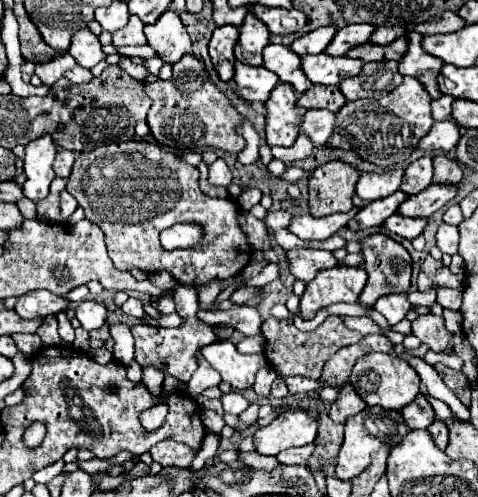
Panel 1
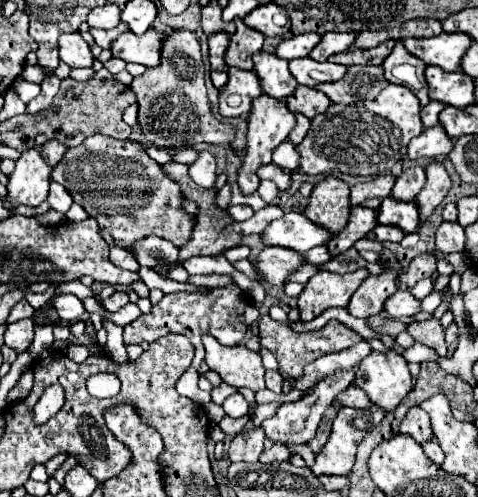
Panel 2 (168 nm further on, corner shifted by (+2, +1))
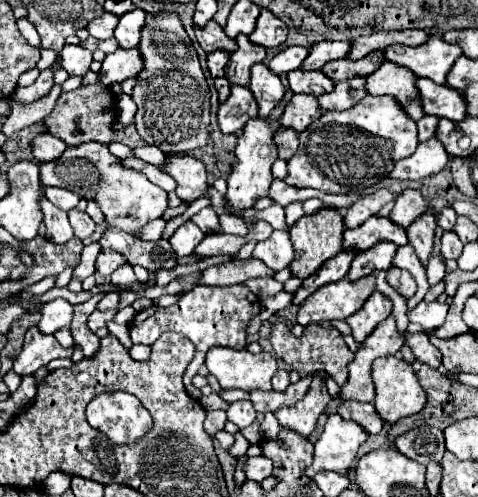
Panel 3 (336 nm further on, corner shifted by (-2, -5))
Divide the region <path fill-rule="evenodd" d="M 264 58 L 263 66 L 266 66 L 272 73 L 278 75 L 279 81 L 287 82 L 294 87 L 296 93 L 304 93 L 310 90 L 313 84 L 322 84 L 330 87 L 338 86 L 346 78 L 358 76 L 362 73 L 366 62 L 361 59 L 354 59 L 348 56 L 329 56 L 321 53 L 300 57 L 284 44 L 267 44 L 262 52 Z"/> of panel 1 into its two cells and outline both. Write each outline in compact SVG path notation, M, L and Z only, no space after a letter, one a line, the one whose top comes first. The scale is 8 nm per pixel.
M269 43L262 55L263 66L278 75L279 81L290 83L296 93L304 93L313 86L302 70L302 57L288 46Z
M321 53L302 57L302 70L313 84L338 86L346 78L362 73L366 62L348 56L329 56Z

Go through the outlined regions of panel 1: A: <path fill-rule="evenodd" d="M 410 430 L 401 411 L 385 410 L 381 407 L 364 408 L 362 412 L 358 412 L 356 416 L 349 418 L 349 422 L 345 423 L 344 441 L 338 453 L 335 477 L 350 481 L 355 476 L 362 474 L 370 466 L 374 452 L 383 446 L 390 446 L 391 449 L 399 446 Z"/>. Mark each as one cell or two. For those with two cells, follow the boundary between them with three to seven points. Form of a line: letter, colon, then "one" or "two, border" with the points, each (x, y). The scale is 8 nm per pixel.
A: one

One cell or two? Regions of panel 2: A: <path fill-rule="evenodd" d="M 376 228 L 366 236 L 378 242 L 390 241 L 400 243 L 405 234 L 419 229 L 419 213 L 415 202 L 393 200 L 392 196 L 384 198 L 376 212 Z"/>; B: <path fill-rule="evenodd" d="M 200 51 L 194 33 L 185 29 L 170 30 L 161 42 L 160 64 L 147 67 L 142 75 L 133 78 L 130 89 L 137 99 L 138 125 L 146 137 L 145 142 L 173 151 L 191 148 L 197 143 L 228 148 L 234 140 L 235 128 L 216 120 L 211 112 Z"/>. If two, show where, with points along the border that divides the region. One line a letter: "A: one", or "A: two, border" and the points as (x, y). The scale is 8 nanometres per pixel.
A: two, border (377, 225), (392, 225), (399, 228), (404, 234)
B: one

